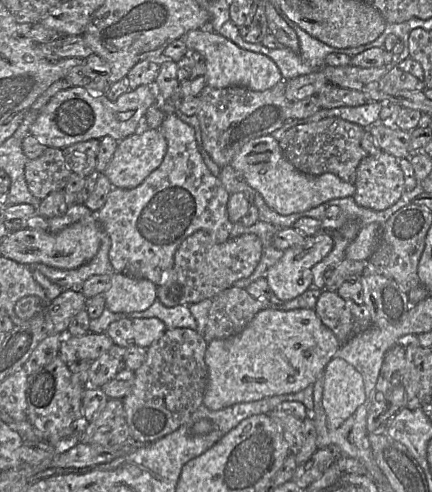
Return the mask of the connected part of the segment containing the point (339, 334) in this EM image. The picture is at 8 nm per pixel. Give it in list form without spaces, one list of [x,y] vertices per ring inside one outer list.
[[[323,290],[314,310],[340,344],[346,343],[372,325],[370,312],[364,304],[345,300],[337,292]]]

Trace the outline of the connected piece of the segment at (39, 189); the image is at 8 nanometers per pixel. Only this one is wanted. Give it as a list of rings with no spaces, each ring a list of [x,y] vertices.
[[[47,147],[36,159],[29,159],[25,177],[30,192],[41,201],[50,193],[63,190],[72,174],[62,149]]]

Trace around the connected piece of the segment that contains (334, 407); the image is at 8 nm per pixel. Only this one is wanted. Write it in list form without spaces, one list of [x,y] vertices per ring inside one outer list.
[[[342,358],[331,359],[324,368],[322,405],[331,429],[339,428],[365,400],[361,374]]]

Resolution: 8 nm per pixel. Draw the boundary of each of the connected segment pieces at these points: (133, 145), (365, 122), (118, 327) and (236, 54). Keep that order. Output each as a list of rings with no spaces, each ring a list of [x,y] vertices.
[[[159,129],[134,133],[118,142],[103,174],[113,187],[133,189],[157,169],[167,151],[167,141]]]
[[[369,101],[364,105],[356,107],[320,109],[318,112],[307,118],[288,120],[282,127],[271,133],[271,136],[279,143],[284,133],[290,128],[296,125],[316,122],[330,117],[341,118],[367,129],[373,124],[381,122],[379,118],[381,106],[381,102]]]
[[[124,317],[112,322],[106,334],[114,344],[124,348],[140,346],[148,348],[167,330],[163,321],[158,318]]]
[[[197,29],[187,32],[181,38],[190,52],[199,52],[205,57],[206,74],[204,76],[208,86],[213,88],[240,86],[253,91],[265,91],[283,79],[278,66],[269,57],[242,49],[219,33],[209,29]]]

